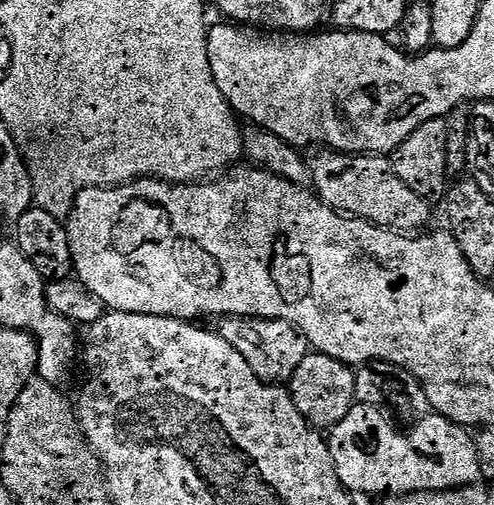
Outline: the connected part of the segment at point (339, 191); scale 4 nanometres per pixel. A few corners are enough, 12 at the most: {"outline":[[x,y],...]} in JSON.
{"outline":[[322,151],[318,198],[381,229],[422,231],[425,201],[389,156]]}

